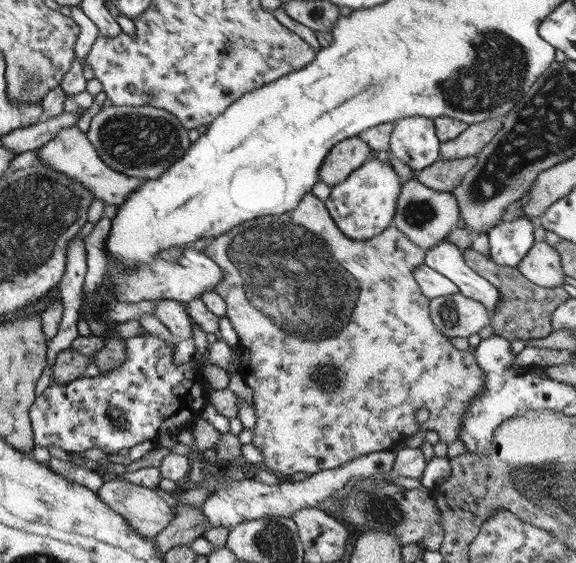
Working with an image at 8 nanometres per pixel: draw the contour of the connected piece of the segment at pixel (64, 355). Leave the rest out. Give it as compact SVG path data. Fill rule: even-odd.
M70 348L61 351L56 358L52 369L52 384L67 384L84 375L88 365L95 363L95 357L86 356Z

